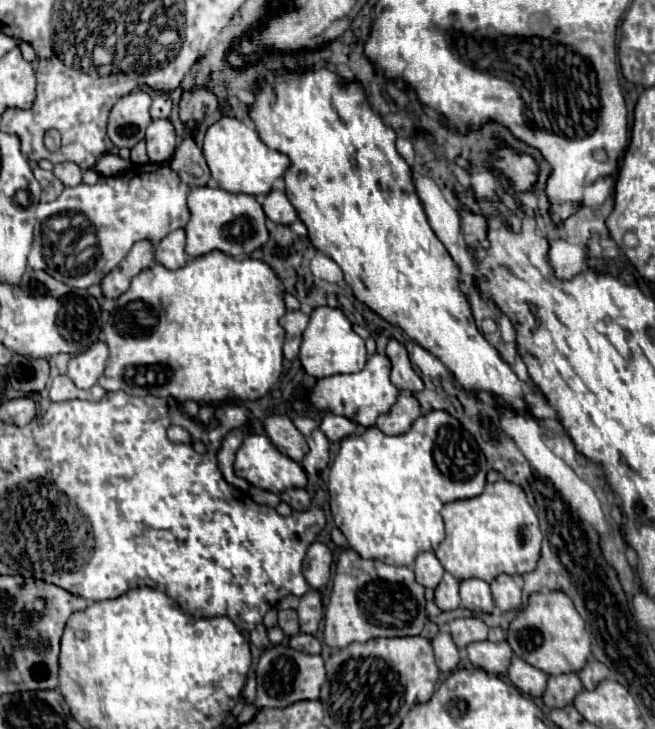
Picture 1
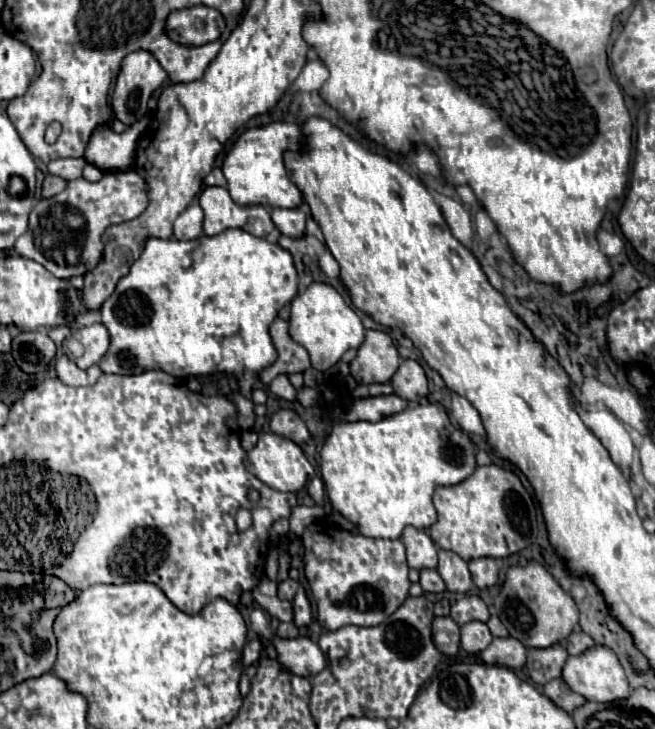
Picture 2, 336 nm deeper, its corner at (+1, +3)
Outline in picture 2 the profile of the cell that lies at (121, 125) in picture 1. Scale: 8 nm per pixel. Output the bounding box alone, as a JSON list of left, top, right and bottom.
[111,51,167,125]

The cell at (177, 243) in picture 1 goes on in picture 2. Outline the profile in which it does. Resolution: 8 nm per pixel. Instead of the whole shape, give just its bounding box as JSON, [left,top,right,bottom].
[175,203,203,239]

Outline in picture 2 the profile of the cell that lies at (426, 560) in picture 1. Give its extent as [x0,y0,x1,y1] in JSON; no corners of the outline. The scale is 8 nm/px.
[401,527,437,569]

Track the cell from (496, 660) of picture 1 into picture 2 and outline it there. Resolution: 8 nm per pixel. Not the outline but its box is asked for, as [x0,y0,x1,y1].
[461,621,493,653]

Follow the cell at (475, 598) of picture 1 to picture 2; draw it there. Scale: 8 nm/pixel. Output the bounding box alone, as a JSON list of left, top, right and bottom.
[439,549,473,593]

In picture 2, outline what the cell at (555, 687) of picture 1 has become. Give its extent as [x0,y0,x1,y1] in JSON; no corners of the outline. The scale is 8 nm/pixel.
[527,643,569,685]

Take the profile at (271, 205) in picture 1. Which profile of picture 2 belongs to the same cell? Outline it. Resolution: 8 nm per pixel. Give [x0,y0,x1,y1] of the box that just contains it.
[271,209,305,237]

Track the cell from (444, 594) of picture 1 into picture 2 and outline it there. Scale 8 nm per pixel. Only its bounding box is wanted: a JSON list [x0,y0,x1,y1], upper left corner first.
[419,569,445,593]

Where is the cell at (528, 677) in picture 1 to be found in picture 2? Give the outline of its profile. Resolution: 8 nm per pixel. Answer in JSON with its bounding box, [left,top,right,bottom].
[479,637,527,669]

